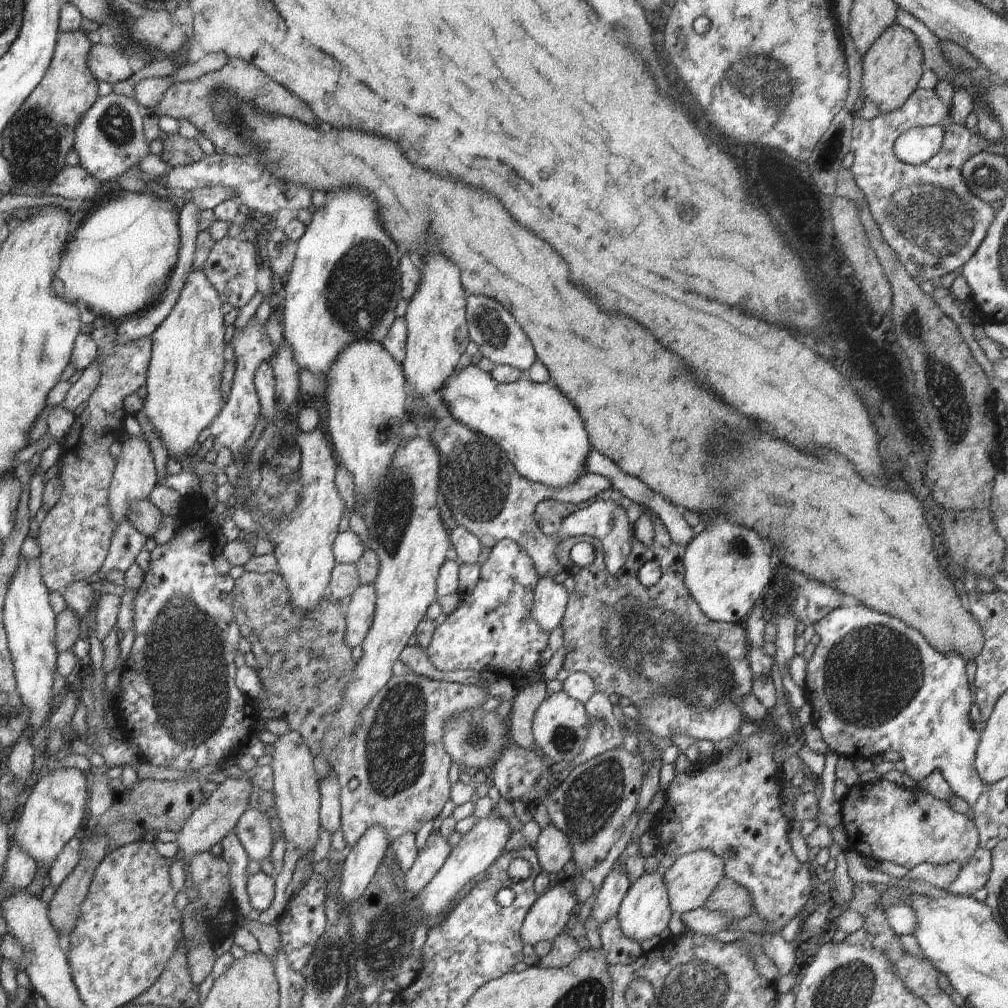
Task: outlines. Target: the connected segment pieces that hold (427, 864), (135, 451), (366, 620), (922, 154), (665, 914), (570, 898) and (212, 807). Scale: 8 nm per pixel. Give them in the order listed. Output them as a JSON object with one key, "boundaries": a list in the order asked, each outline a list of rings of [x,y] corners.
{"boundaries":[[[[432,830],[423,847],[417,852],[414,864],[405,874],[404,888],[416,894],[432,880],[449,857],[451,846],[440,832]]],[[[130,435],[128,440],[122,441],[122,450],[115,460],[115,471],[109,488],[109,509],[116,527],[127,518],[130,503],[149,498],[150,491],[158,484],[157,479],[153,454],[147,440]]],[[[361,584],[351,595],[350,603],[344,608],[347,624],[345,643],[353,649],[364,642],[370,630],[375,615],[376,593],[373,584]]],[[[916,127],[898,136],[893,151],[898,160],[909,165],[921,165],[940,152],[944,140],[942,127]]],[[[659,869],[653,872],[644,871],[629,885],[628,892],[624,895],[619,906],[617,919],[622,932],[630,940],[640,943],[642,940],[652,938],[652,936],[658,936],[668,926],[672,913],[663,870]]],[[[558,883],[550,887],[528,911],[521,926],[522,940],[532,946],[554,940],[557,934],[566,931],[570,912],[577,902],[569,883]]],[[[229,777],[220,782],[211,796],[195,809],[182,830],[178,832],[176,842],[179,851],[184,851],[187,857],[193,857],[196,853],[208,853],[214,844],[220,842],[229,832],[234,831],[238,819],[249,808],[250,792],[254,785],[244,777]]]]}

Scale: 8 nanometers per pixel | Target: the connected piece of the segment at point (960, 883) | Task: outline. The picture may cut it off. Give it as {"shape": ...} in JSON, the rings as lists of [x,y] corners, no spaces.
{"shape":[[[978,846],[970,860],[962,866],[955,881],[946,889],[954,895],[972,896],[985,887],[991,873],[991,851]]]}

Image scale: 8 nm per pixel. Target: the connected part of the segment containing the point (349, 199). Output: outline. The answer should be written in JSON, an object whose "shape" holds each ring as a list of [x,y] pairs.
{"shape":[[[359,188],[328,192],[326,202],[313,213],[304,236],[297,242],[294,262],[284,279],[283,338],[290,343],[295,361],[302,370],[324,377],[336,356],[348,344],[360,339],[381,343],[386,338],[401,299],[398,269],[398,246],[380,228],[376,200]]]}

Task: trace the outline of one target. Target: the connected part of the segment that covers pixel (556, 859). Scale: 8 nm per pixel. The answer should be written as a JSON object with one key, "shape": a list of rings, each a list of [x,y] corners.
{"shape":[[[552,822],[541,830],[534,849],[542,870],[550,874],[558,874],[572,858],[568,837]]]}

